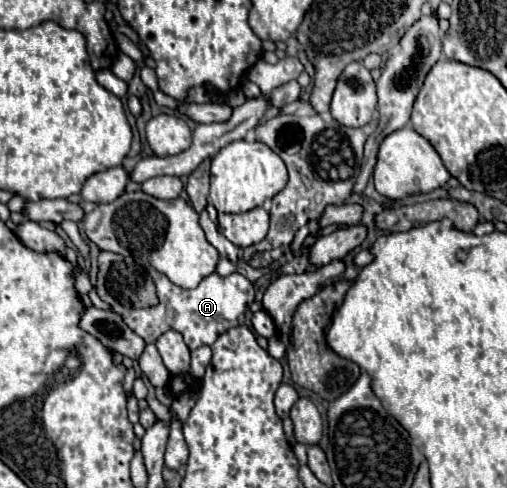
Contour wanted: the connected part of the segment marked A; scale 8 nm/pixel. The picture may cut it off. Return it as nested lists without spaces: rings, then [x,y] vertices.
[[[100,252],[94,288],[112,312],[120,314],[146,344],[156,342],[156,338],[166,330],[178,330],[190,350],[204,344],[212,346],[226,328],[244,324],[246,306],[254,300],[254,286],[238,272],[226,278],[212,272],[194,290],[186,290],[172,284],[150,264],[136,262],[134,258],[124,258],[114,252]]]

